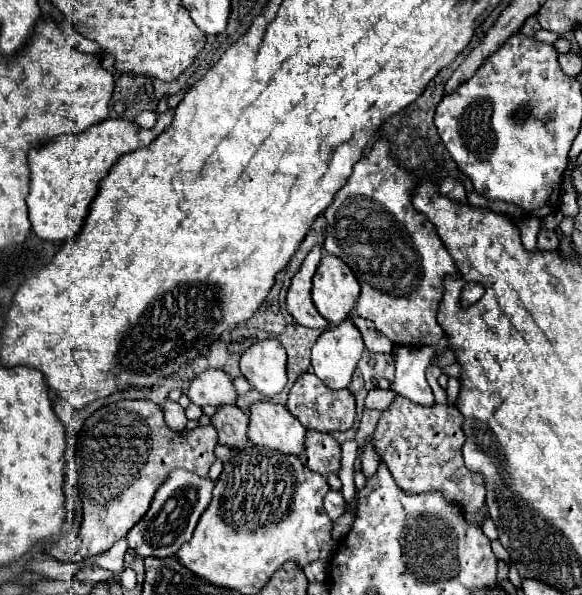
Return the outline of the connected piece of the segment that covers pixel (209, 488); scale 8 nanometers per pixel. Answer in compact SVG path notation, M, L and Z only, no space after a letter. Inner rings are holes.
M183 468L171 472L171 476L167 476L167 480L157 488L145 516L129 530L127 534L129 548L143 558L145 556L157 556L157 558L173 556L181 548L181 544L185 544L191 538L199 516L211 502L211 492L213 492L213 480L209 476L197 476L195 472L187 472ZM169 498L177 498L177 506L169 514L165 514L163 506Z

